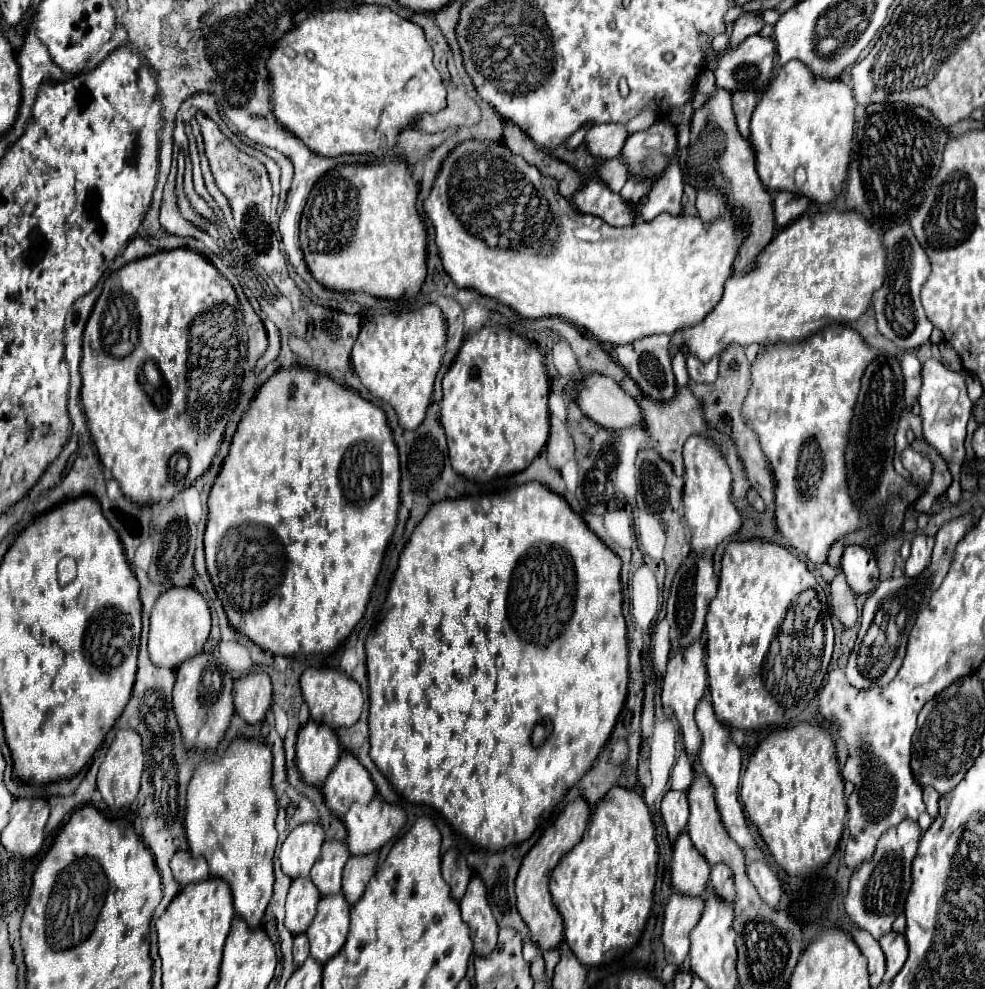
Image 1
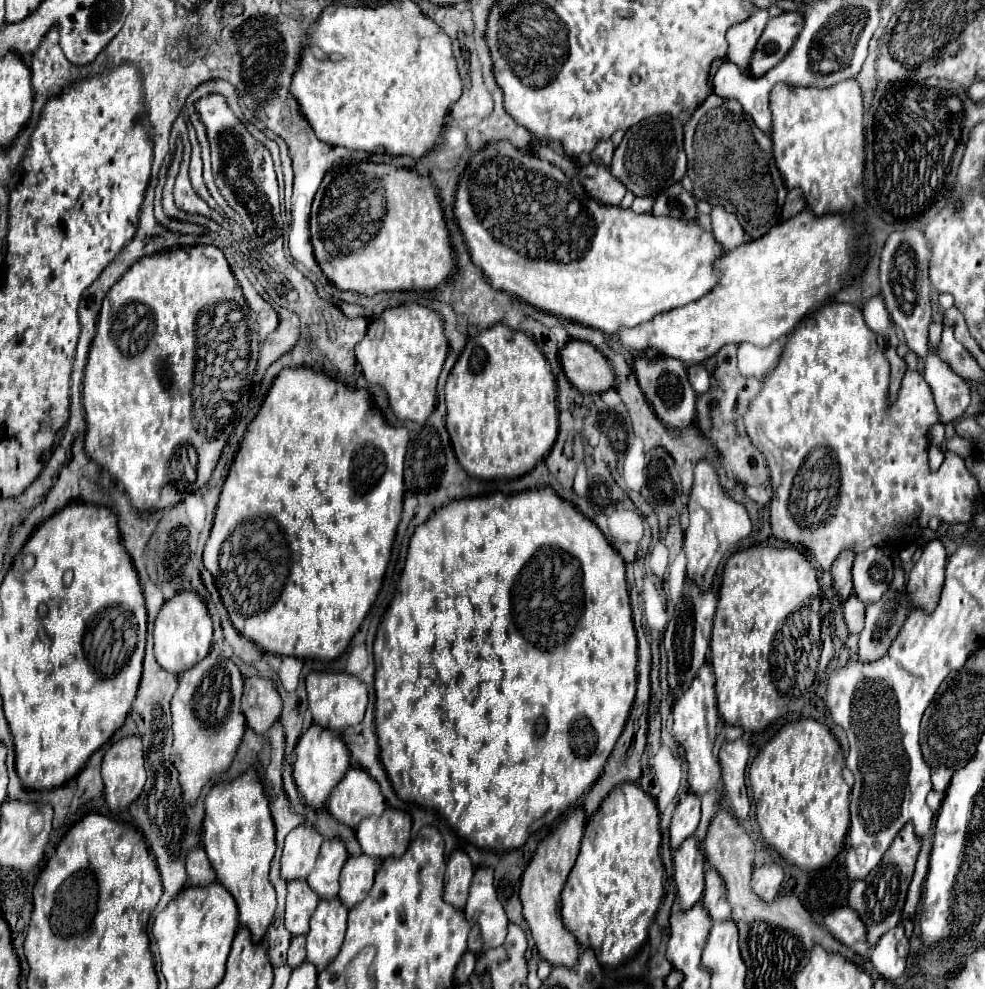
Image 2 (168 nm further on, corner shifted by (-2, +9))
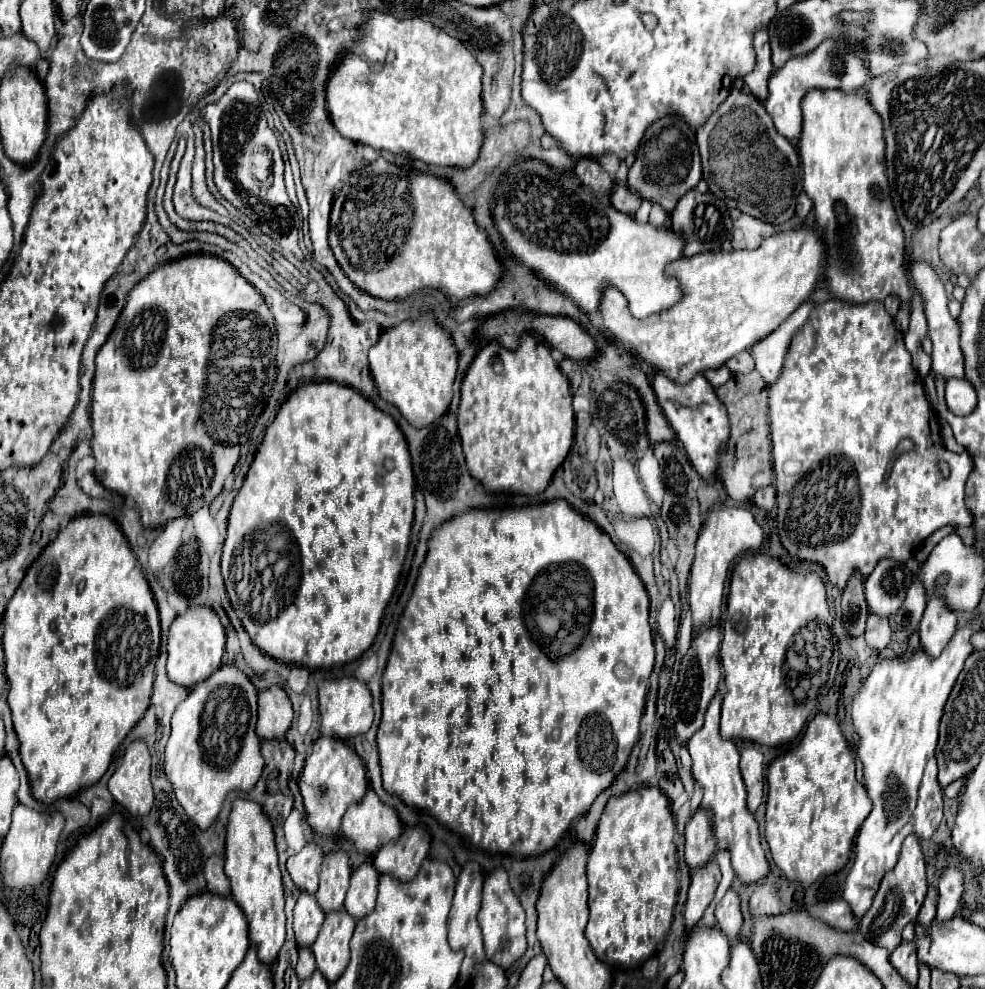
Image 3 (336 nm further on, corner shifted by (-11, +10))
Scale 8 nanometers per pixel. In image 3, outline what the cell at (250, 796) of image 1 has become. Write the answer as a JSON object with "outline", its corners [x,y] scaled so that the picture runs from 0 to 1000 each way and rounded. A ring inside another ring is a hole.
{"outline":[[[238,809],[231,847],[229,847],[229,886],[236,894],[236,908],[246,918],[252,930],[254,952],[262,959],[262,969],[274,977],[290,952],[290,926],[288,926],[288,898],[282,878],[282,861],[278,855],[278,841],[274,829],[266,823],[264,815],[254,809]]]}

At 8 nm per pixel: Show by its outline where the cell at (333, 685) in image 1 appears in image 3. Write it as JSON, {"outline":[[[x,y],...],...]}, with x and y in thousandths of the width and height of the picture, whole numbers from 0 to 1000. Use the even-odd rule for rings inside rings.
{"outline":[[[345,686],[345,688],[327,688],[323,692],[325,702],[325,740],[335,746],[359,746],[363,742],[372,742],[378,734],[380,718],[378,718],[378,702],[374,694],[361,686]]]}

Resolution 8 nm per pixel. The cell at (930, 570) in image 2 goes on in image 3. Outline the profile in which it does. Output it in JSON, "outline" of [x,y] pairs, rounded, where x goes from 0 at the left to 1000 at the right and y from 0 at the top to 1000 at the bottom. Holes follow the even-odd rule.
{"outline":[[[946,603],[940,611],[938,625],[934,631],[934,653],[948,665],[958,655],[960,649],[969,643],[969,637],[973,633],[973,625],[969,619],[964,619],[958,613],[958,607],[952,603]]]}

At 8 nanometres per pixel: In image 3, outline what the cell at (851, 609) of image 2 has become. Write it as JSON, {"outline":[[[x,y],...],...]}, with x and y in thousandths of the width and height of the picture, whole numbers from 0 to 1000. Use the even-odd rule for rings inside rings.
{"outline":[[[883,621],[879,629],[879,639],[877,639],[881,653],[887,657],[897,657],[904,651],[904,643],[906,643],[906,637],[904,637],[902,625],[891,625]]]}

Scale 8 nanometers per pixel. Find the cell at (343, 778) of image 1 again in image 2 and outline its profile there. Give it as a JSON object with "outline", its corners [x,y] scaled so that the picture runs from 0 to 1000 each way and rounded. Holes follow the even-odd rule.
{"outline":[[[354,776],[346,792],[342,792],[334,804],[332,818],[344,832],[360,838],[371,824],[385,826],[391,818],[391,808],[383,796],[383,790],[375,788],[373,780]]]}

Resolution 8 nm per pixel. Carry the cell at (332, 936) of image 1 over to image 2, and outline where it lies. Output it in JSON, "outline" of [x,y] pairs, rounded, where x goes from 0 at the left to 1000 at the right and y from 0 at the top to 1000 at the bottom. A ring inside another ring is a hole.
{"outline":[[[342,907],[326,909],[316,927],[316,939],[312,943],[312,972],[316,972],[324,982],[346,960],[352,937],[352,923],[352,917]]]}

